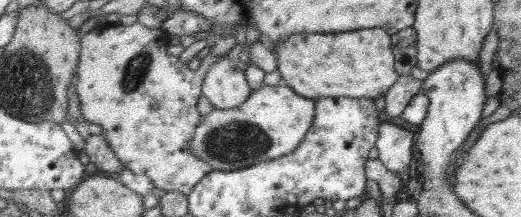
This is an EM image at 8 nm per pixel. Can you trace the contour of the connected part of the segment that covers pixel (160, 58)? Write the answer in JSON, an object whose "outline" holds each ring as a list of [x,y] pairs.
{"outline":[[[140,24],[96,27],[83,35],[76,85],[81,108],[77,114],[101,126],[103,135],[126,169],[136,174],[146,174],[158,189],[166,189],[166,193],[177,191],[188,197],[208,174],[214,172],[214,167],[198,158],[191,147],[196,129],[203,121],[203,115],[196,108],[198,98],[203,95],[204,79],[209,68],[220,55],[228,53],[236,41],[232,35],[216,37],[214,48],[196,70],[190,70],[178,55],[168,54],[168,41],[169,36],[166,36],[163,28],[148,28]]]}

